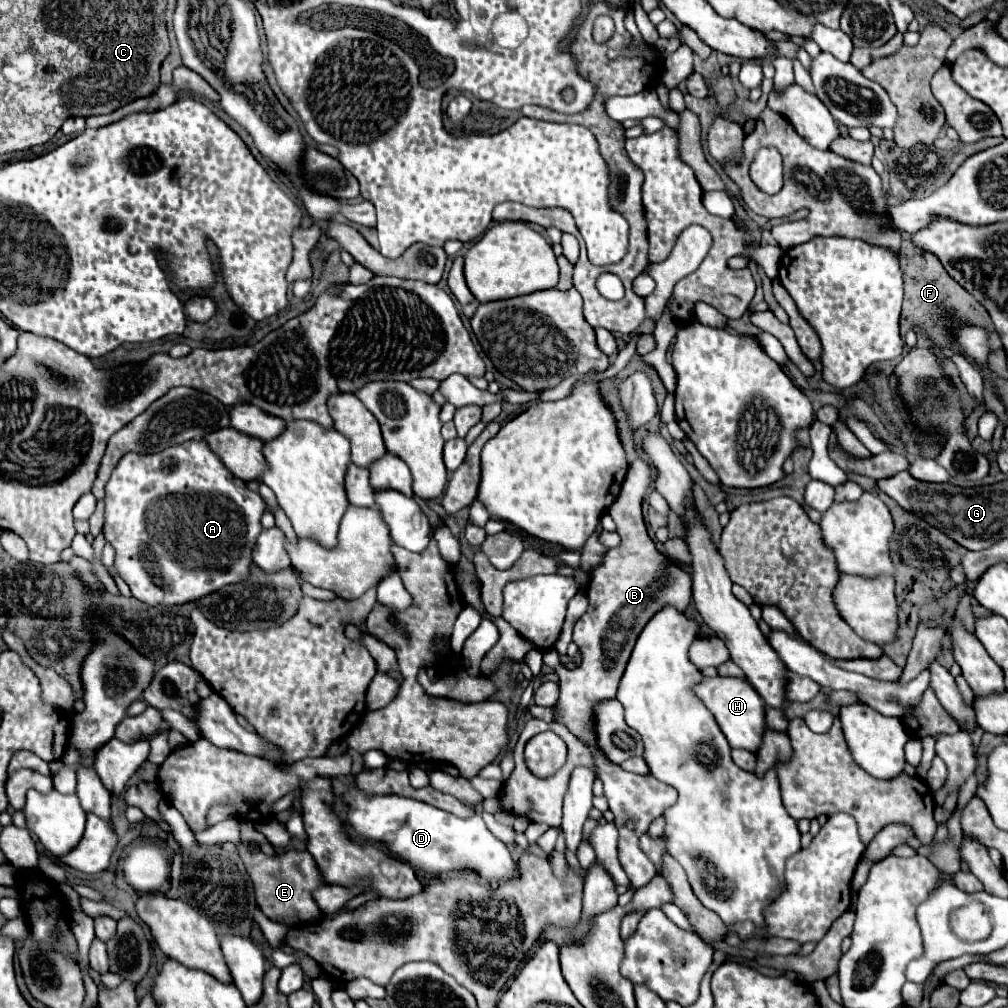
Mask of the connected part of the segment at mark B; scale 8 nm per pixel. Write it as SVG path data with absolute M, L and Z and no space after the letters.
M640 458L634 460L626 472L616 504L608 508L608 514L614 518L622 542L608 550L604 560L590 572L590 584L586 588L590 604L586 614L574 626L574 642L582 652L580 666L576 670L564 667L555 649L543 654L543 663L553 668L559 677L560 698L552 706L554 722L564 724L578 740L584 740L594 748L598 748L596 704L616 698L620 678L632 652L632 644L636 642L638 632L644 628L644 622L648 622L652 614L656 614L664 604L672 604L684 612L692 596L690 576L670 558L662 556L648 536L642 518L642 500L648 494L650 484L650 464Z

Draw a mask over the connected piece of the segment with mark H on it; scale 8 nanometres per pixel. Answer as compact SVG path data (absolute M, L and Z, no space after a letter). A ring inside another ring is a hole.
M704 678L702 684L696 688L696 694L702 696L708 710L718 720L718 726L722 728L724 736L728 738L732 748L744 748L750 752L756 752L764 740L766 732L766 704L760 698L760 694L752 688L746 680L732 680L732 678Z

